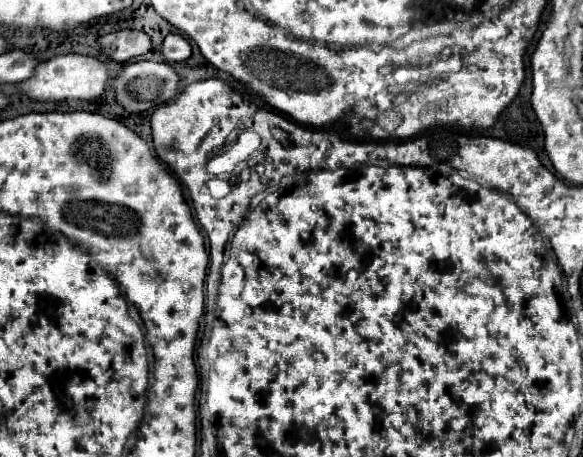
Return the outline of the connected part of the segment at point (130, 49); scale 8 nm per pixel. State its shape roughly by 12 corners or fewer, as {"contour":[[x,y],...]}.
{"contour":[[120,29],[100,37],[98,47],[116,63],[146,55],[144,31]]}

